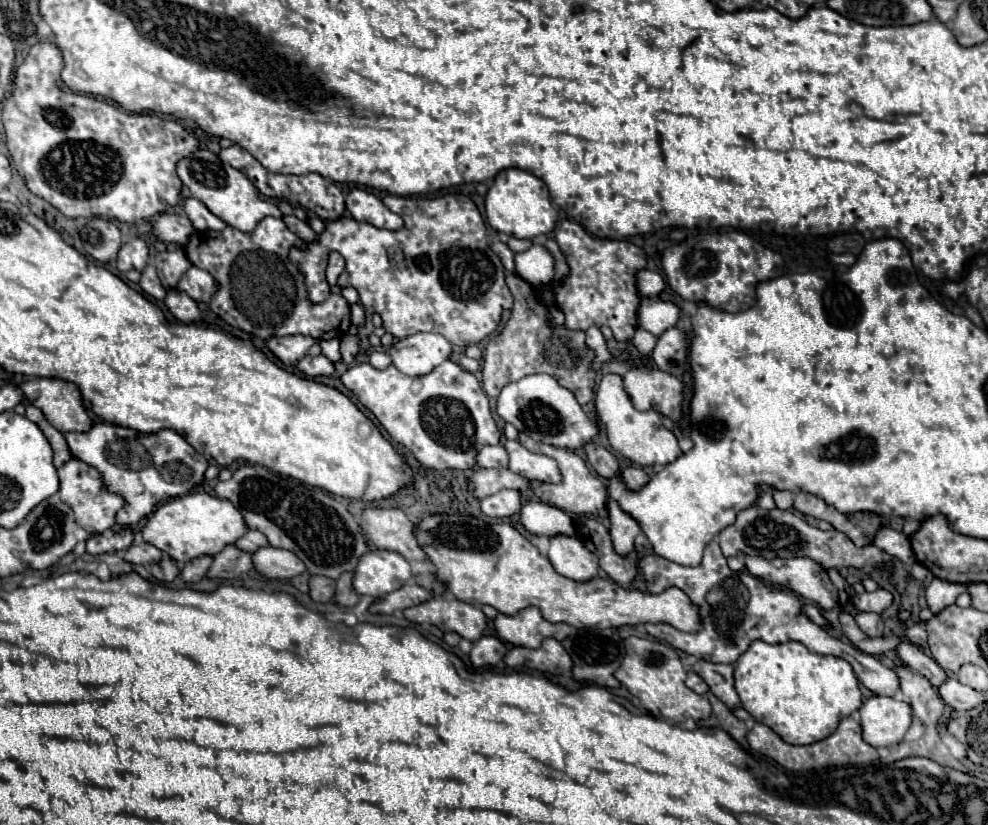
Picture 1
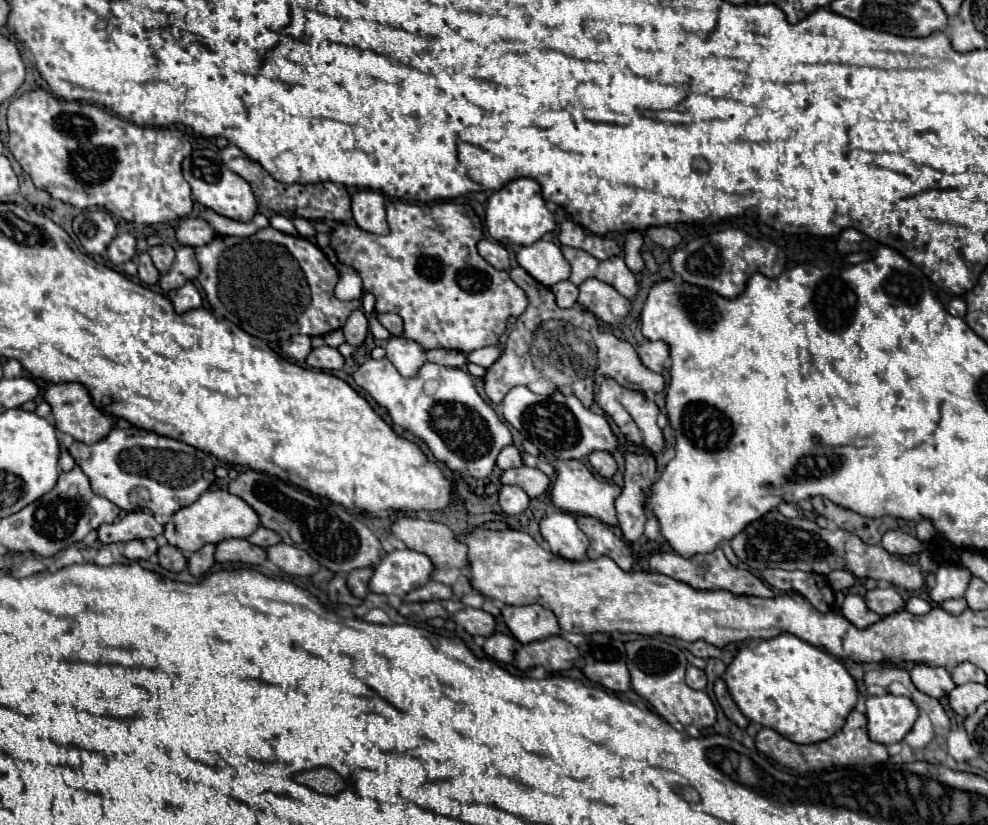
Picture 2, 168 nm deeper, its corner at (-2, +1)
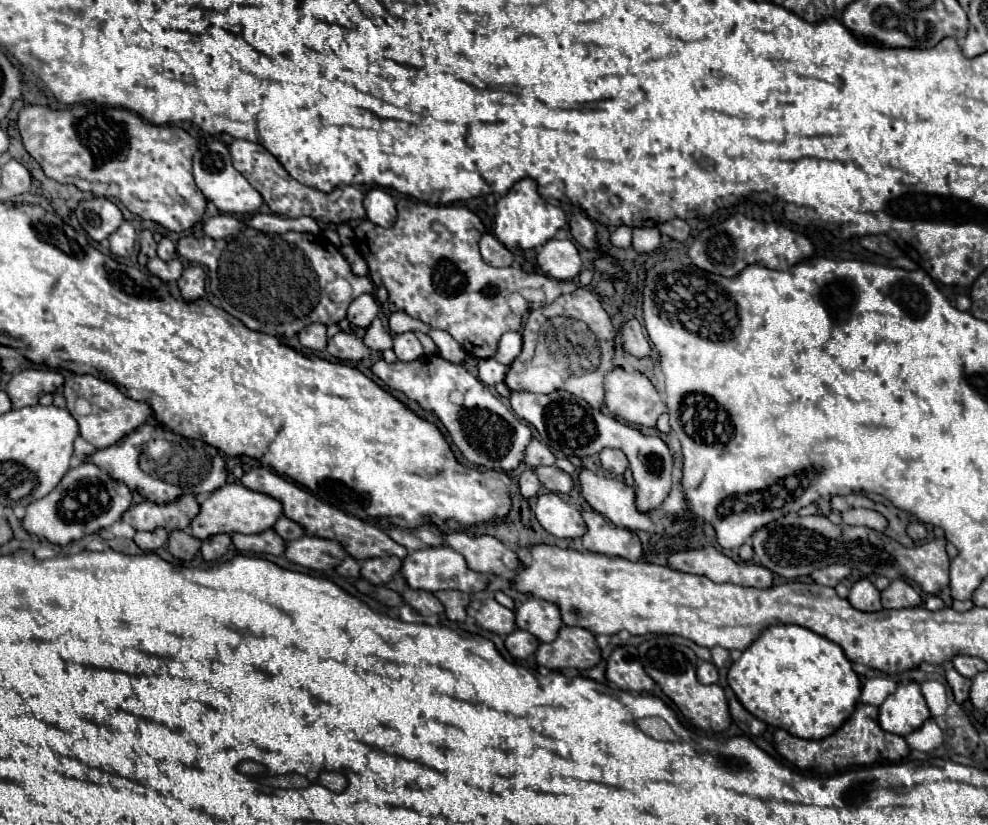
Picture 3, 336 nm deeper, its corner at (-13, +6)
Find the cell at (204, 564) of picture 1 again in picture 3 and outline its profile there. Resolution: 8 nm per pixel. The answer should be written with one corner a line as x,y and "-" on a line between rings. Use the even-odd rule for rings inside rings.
215,534
207,540
203,540
203,546
201,546
201,554
205,560
217,560
221,558
227,548
231,544
231,536
229,534

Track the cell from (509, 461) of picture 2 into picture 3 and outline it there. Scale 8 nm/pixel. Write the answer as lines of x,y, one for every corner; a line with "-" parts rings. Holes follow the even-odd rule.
531,440
531,444
525,450
525,464
527,466
541,466
541,464
555,466
555,456
545,444
541,444
539,440

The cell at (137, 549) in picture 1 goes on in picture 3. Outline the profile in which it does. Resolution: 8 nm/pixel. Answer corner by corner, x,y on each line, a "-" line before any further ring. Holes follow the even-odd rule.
157,528
151,532
137,532
133,540
141,550
157,550
157,548
167,544
167,536
169,534
165,528

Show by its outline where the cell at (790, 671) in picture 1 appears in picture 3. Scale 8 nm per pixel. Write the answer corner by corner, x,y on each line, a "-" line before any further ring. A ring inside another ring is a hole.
773,624
731,664
727,682
743,708
797,738
831,736
855,710
861,684
841,646
797,624

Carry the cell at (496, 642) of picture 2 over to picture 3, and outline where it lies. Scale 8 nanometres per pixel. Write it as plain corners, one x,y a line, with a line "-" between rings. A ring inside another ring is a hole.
517,628
513,634
509,634
505,638
505,646
511,652
511,656
515,656
515,658
529,658
537,650
539,638
535,638
527,630

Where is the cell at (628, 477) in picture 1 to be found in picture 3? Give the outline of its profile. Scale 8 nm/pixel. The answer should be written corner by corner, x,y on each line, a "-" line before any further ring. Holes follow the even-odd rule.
555,390
551,394
531,394
531,392
513,392
511,406
515,414
537,428
541,440
563,456
579,456
589,458
599,454
601,448
619,448
629,458
629,468
633,472
637,484
637,508
647,512
657,508
671,490
671,470
673,458
667,444
659,436
645,436
637,428
625,426
611,416
605,416
601,410
591,408
585,400
575,398
565,390

